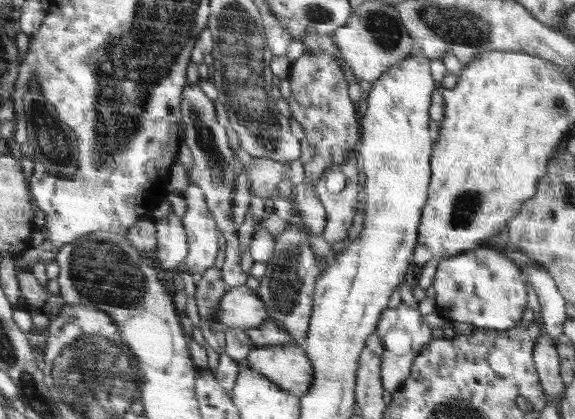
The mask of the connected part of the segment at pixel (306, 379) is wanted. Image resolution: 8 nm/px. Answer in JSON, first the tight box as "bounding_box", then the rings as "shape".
{"bounding_box":[246,345,314,399],"shape":[[[281,345],[255,347],[246,357],[248,369],[264,375],[291,395],[300,399],[314,382],[314,369],[303,346]]]}

